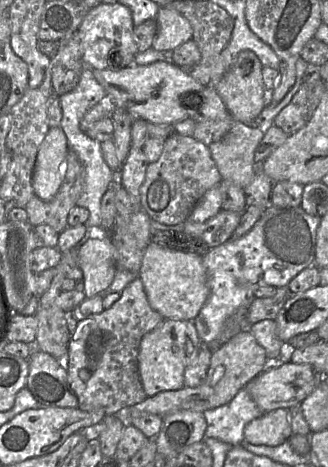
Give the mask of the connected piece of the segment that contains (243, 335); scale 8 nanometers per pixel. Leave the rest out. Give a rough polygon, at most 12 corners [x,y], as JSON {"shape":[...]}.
{"shape":[[247,329],[213,351],[205,382],[121,409],[123,420],[229,403],[267,367]]}

